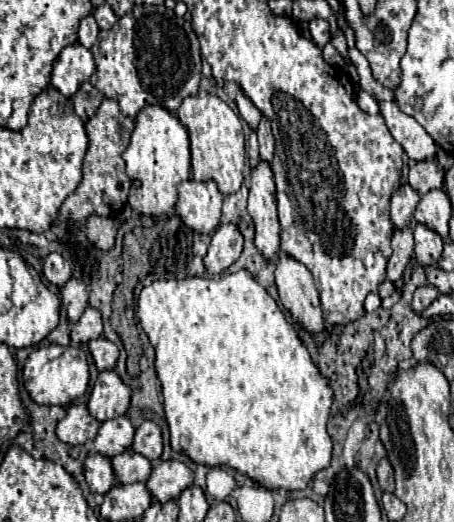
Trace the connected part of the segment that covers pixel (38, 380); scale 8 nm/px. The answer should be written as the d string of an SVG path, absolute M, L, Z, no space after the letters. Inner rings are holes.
M47 344L35 348L25 366L23 366L23 386L29 392L31 400L45 406L69 406L75 398L79 398L89 384L89 368L87 356L75 346L57 346Z

